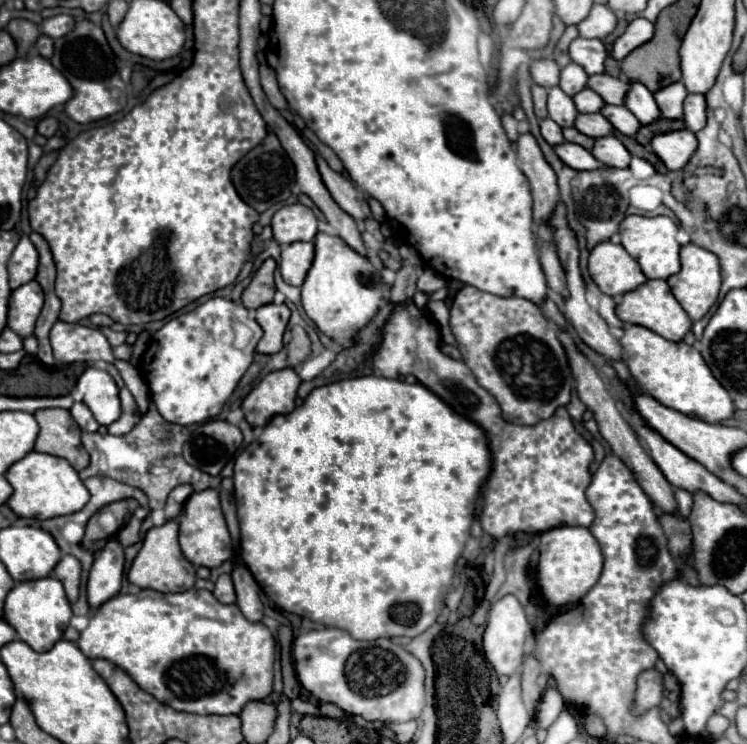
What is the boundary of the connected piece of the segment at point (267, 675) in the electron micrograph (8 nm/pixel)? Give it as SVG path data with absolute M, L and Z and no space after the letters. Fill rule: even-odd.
M143 589L139 593L129 593L129 595L117 595L113 599L109 599L107 603L103 603L101 607L97 607L91 613L89 619L89 627L85 631L81 631L79 639L75 641L77 647L83 651L83 655L87 659L107 659L113 665L121 667L127 675L131 675L131 679L147 693L151 693L157 701L173 707L175 711L185 711L185 713L195 713L195 715L237 715L243 705L247 701L261 701L265 699L271 691L273 691L273 657L275 657L275 639L269 633L269 629L263 623L249 623L243 613L239 611L237 605L223 605L219 603L211 591L205 589L189 589L183 593L159 593L159 591L151 591L151 589Z

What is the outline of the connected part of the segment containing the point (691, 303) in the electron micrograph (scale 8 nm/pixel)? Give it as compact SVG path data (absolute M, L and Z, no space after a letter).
M693 243L681 247L681 271L671 275L667 279L667 283L669 283L675 299L681 303L681 307L691 317L691 321L699 321L703 315L707 315L707 311L713 307L713 303L717 301L717 295L719 295L721 273L719 273L717 255L713 255L711 251L707 251L703 247L697 247Z

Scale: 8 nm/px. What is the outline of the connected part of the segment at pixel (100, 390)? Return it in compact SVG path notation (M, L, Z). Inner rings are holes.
M89 367L77 381L77 389L83 395L83 403L91 409L99 425L111 425L121 415L119 389L113 377L97 367Z

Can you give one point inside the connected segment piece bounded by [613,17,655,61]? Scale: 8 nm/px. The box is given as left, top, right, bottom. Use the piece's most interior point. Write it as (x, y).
(640, 30)

